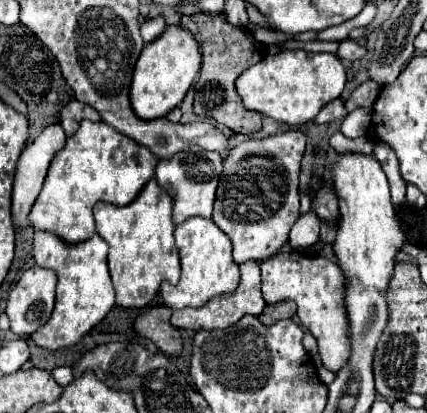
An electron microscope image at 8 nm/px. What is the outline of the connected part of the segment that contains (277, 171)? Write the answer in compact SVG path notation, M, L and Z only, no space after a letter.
M287 131L287 133L265 137L265 139L249 139L227 153L225 167L219 179L219 187L217 187L213 221L231 239L235 263L245 263L249 259L257 263L265 261L271 255L277 255L287 243L289 231L299 217L297 189L299 189L299 167L301 167L301 157L305 153L305 143L307 143L305 133Z

